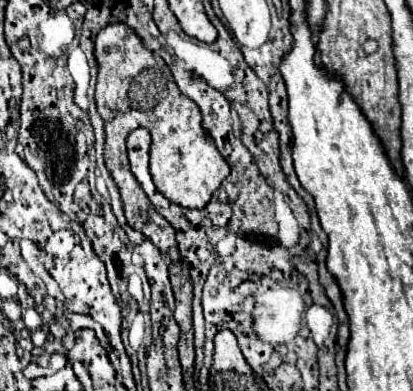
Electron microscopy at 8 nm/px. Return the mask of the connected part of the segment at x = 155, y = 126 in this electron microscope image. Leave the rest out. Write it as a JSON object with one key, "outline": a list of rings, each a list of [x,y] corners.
{"outline":[[[123,23],[107,25],[95,39],[95,59],[99,63],[99,79],[95,89],[97,111],[105,121],[105,165],[117,169],[123,163],[127,135],[143,127],[151,133],[151,175],[169,201],[203,209],[221,181],[229,175],[227,161],[219,155],[213,141],[201,127],[199,107],[187,99],[173,81],[165,61],[147,51],[129,27]]]}

